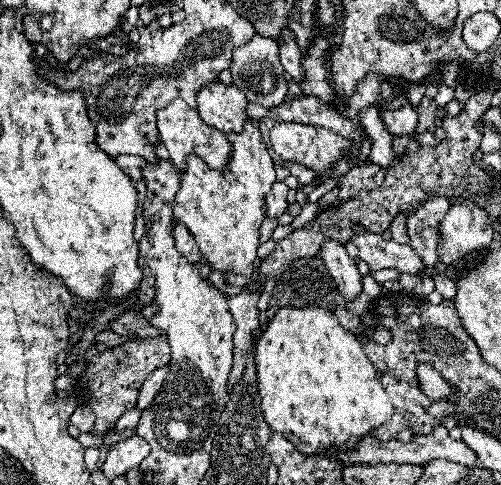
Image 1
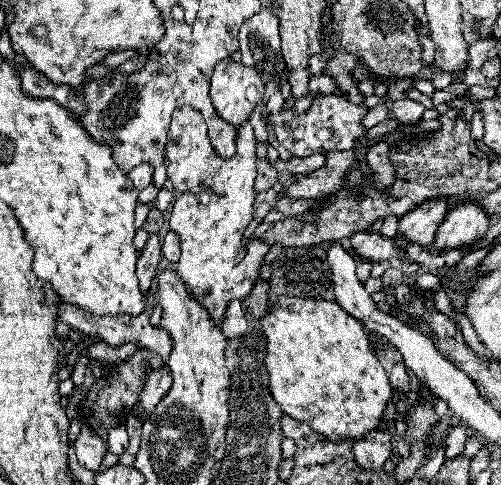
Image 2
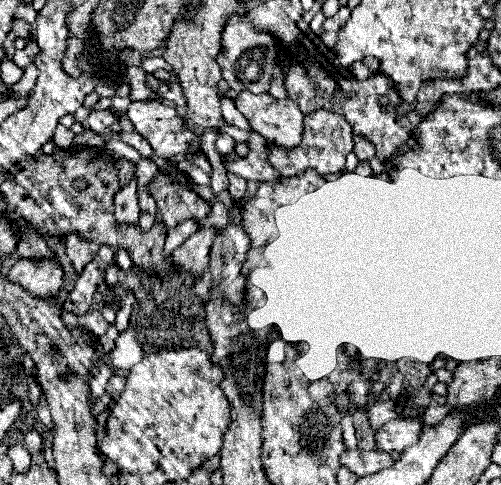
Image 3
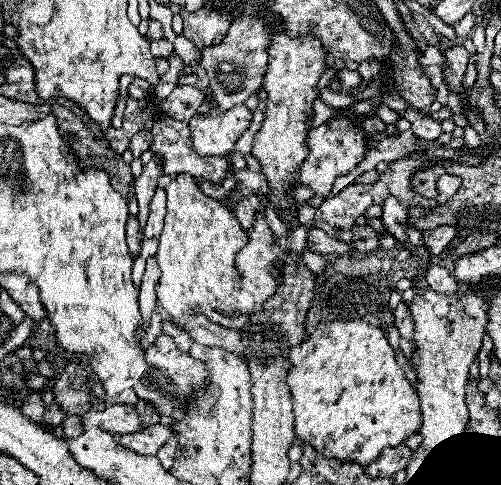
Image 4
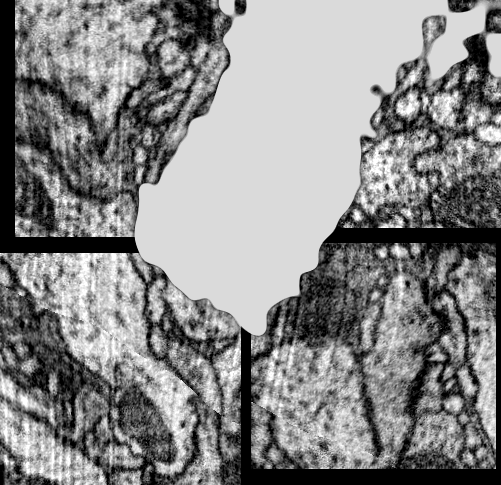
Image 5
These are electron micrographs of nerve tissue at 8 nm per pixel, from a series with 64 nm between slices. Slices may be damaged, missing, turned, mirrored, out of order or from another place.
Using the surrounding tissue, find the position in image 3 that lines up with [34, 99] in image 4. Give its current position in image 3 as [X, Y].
[472, 86]

